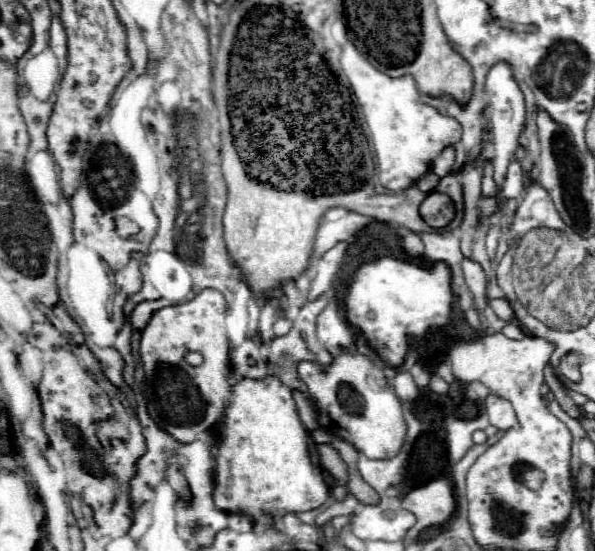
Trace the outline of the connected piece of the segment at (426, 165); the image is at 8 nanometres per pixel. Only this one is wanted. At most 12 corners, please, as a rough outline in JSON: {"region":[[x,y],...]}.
{"region":[[352,43],[342,69],[364,111],[380,183],[402,191],[462,127]]}

